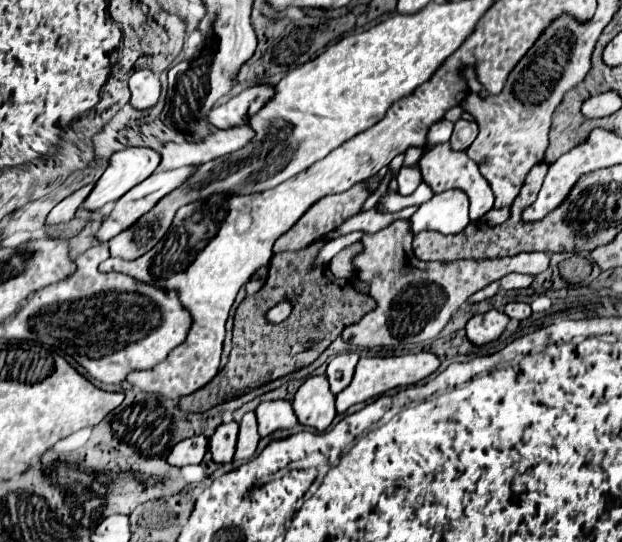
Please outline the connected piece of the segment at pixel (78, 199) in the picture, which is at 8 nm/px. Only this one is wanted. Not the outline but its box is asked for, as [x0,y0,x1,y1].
[48,186,92,224]

